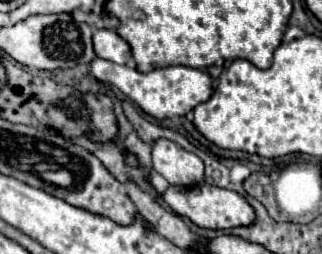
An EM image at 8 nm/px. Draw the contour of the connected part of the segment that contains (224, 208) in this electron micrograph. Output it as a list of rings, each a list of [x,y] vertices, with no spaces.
[[[207,184],[195,186],[195,188],[171,186],[161,198],[173,208],[175,214],[187,216],[193,224],[197,224],[201,228],[229,230],[229,228],[237,228],[237,226],[251,226],[251,224],[255,224],[255,210],[249,206],[249,202],[241,194],[237,194],[233,190],[207,186]]]

